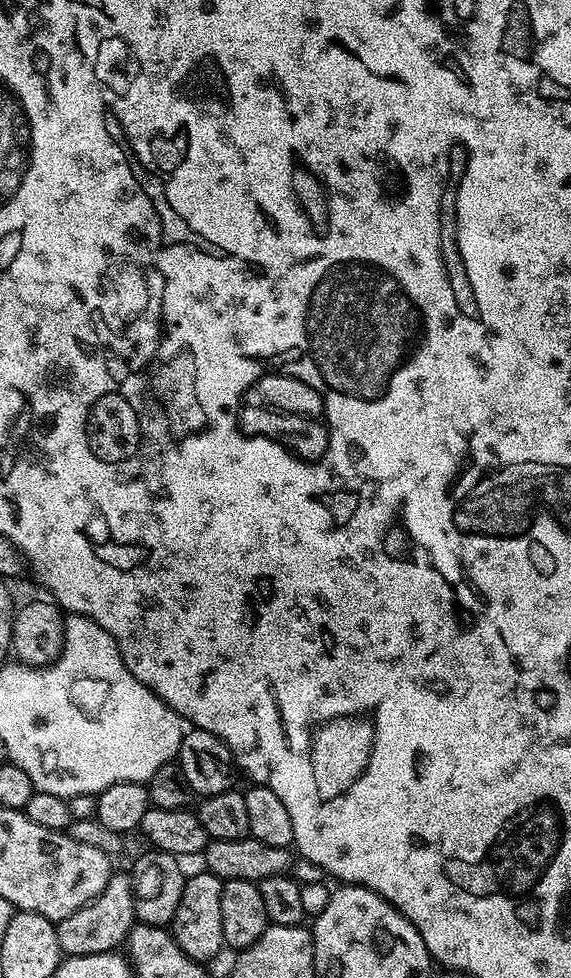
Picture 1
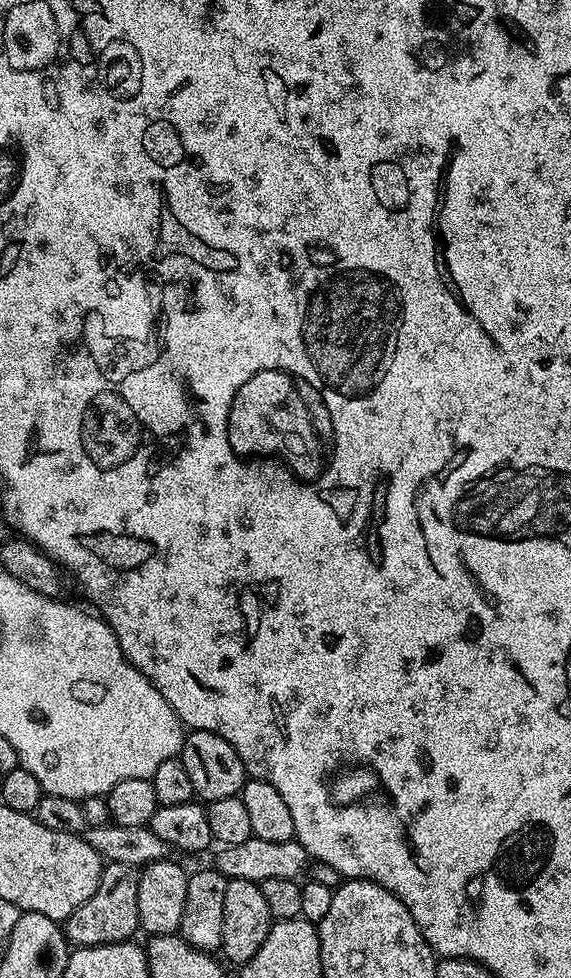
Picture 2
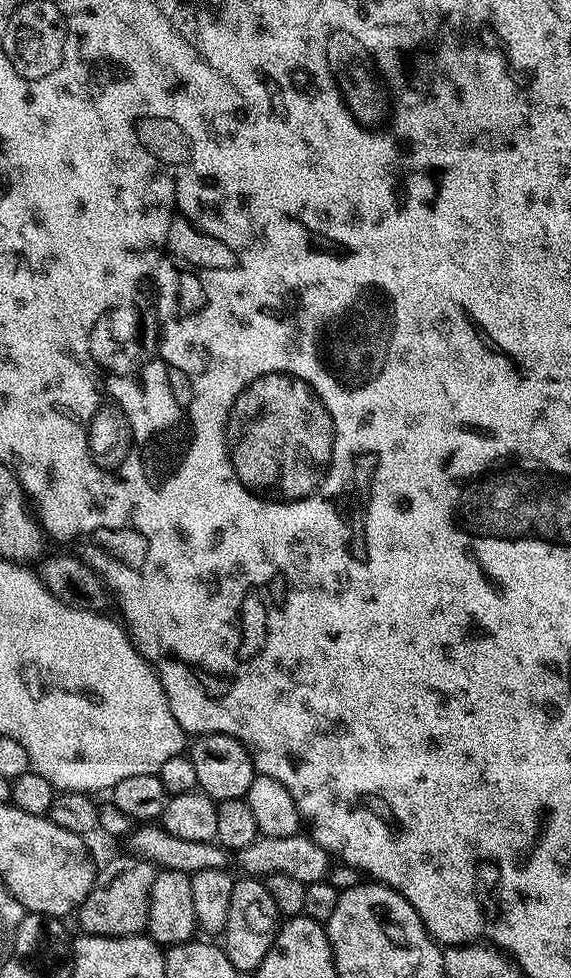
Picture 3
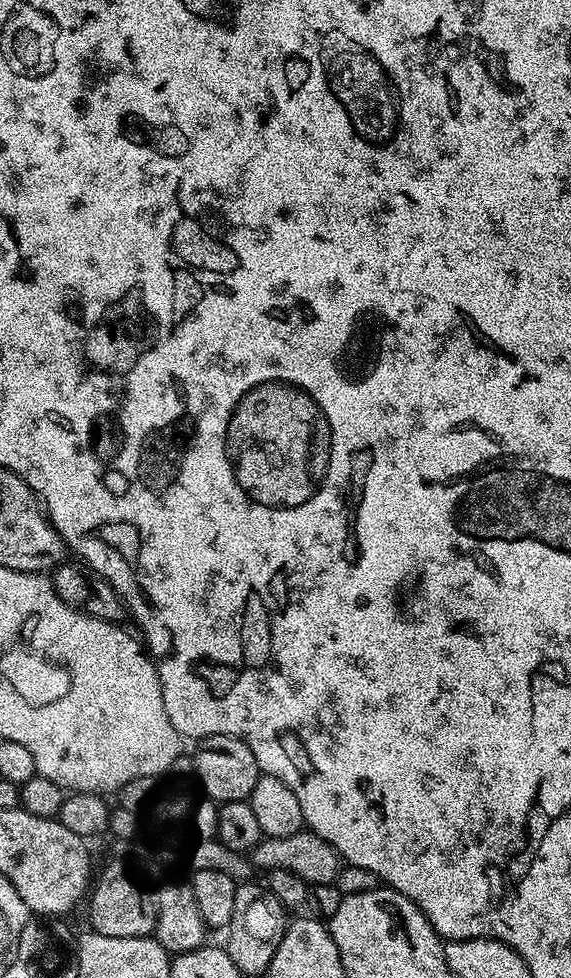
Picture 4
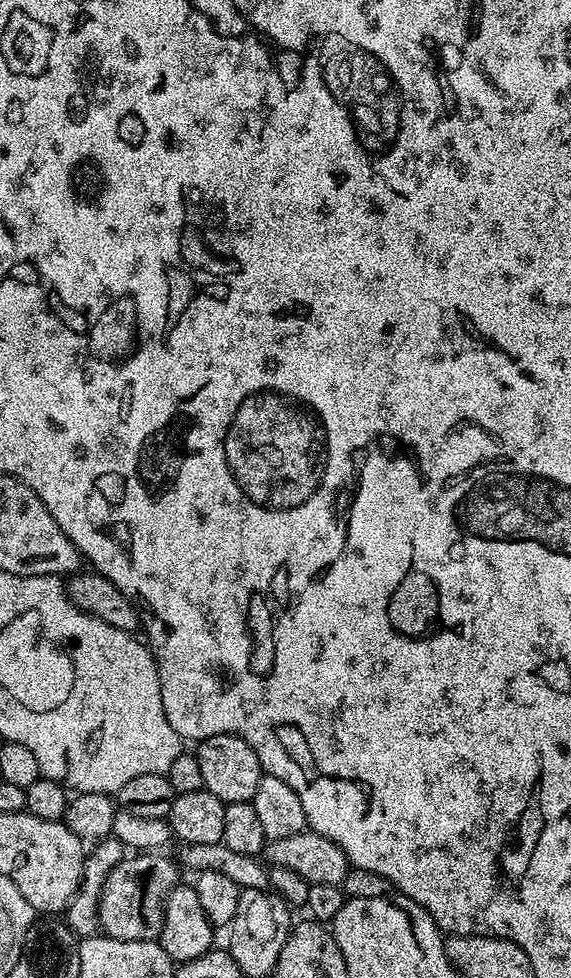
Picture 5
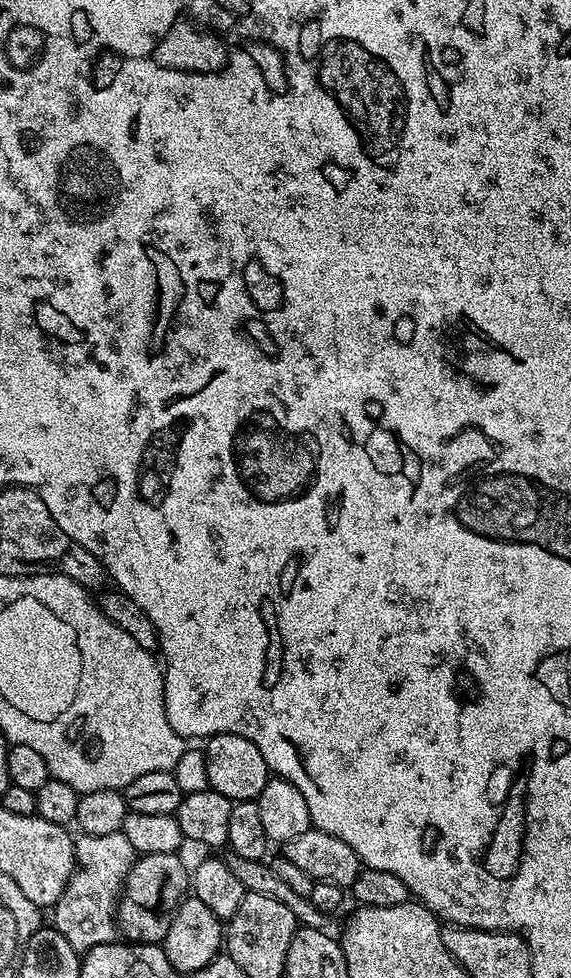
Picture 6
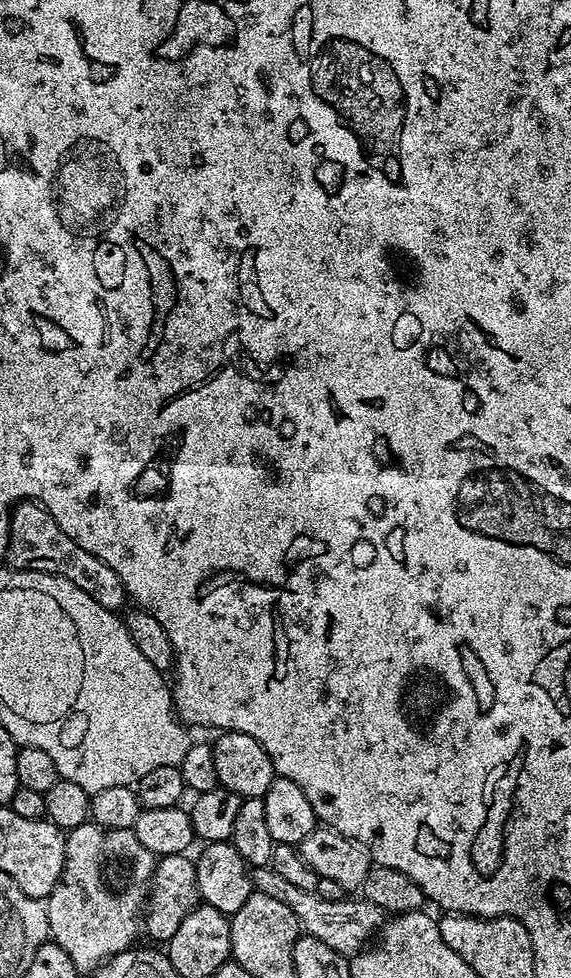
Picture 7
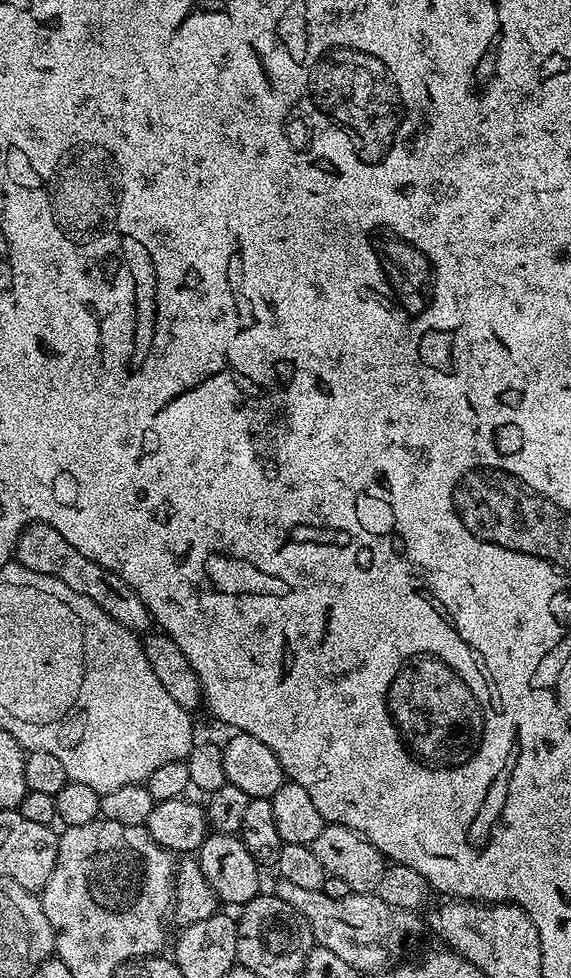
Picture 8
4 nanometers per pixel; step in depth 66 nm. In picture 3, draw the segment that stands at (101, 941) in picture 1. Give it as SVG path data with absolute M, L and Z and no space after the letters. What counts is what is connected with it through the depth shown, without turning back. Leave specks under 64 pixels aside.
M119 854L96 874L90 894L80 904L81 933L90 936L138 936L147 929L150 908L150 886L158 869L150 862Z

